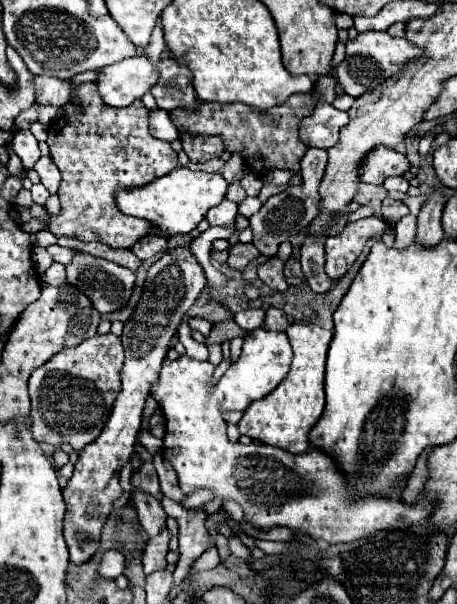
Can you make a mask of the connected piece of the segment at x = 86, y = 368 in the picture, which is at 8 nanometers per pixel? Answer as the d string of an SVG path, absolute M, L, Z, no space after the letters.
M96 334L94 338L88 338L76 348L66 348L58 352L54 358L50 358L42 368L36 368L30 376L30 398L32 398L32 410L30 410L30 430L34 440L48 442L52 446L70 444L74 450L82 450L86 444L92 444L110 414L110 404L114 404L116 394L120 392L120 370L124 364L124 348L118 336Z

